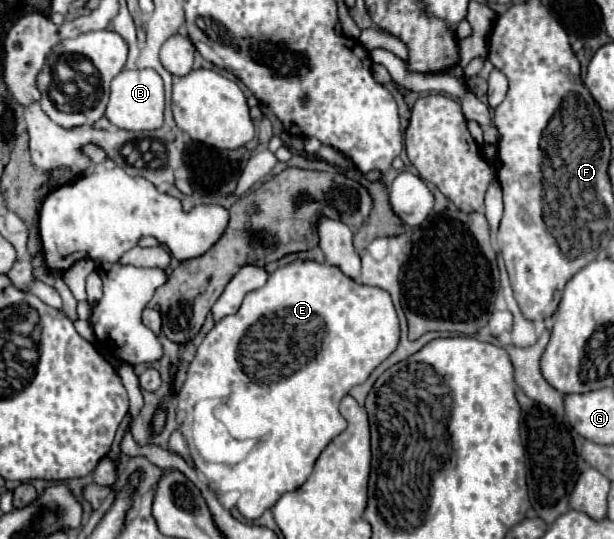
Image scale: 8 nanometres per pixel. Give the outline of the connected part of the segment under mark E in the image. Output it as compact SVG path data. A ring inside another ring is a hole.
M292 261L280 269L276 269L264 287L256 289L256 291L250 291L246 297L244 297L244 303L240 307L240 311L236 315L230 315L230 317L224 317L222 321L218 321L210 333L204 337L204 341L200 343L198 351L196 351L196 357L192 359L192 363L188 365L188 373L186 373L186 381L182 383L178 395L176 395L176 401L178 401L178 407L176 407L176 421L178 421L178 429L180 433L184 435L188 447L190 447L190 457L194 461L194 467L196 471L204 473L210 481L210 487L218 493L230 493L230 491L238 491L240 497L236 501L236 509L240 511L240 515L248 521L252 519L258 519L266 509L270 509L284 493L288 491L296 491L298 487L302 487L302 483L308 479L308 475L312 473L314 469L314 463L318 459L318 455L326 449L326 445L336 437L340 435L344 429L346 429L346 419L340 415L338 411L338 403L340 399L350 391L350 387L354 385L360 385L368 379L368 375L398 347L398 341L400 341L400 327L398 327L398 317L396 317L396 311L394 311L394 305L392 305L392 299L390 295L384 291L384 289L378 289L378 287L368 287L368 285L360 285L356 283L354 279L346 277L338 267L332 267L332 265L326 265L326 263L314 263L314 261ZM200 399L224 399L222 407L216 411L218 419L228 427L228 431L236 437L236 439L242 439L242 437L264 437L268 435L268 439L260 439L258 445L254 447L254 451L240 463L232 465L232 467L226 467L226 465L212 465L212 463L204 463L202 457L198 455L198 451L194 449L192 445L192 409L196 405L196 401Z

